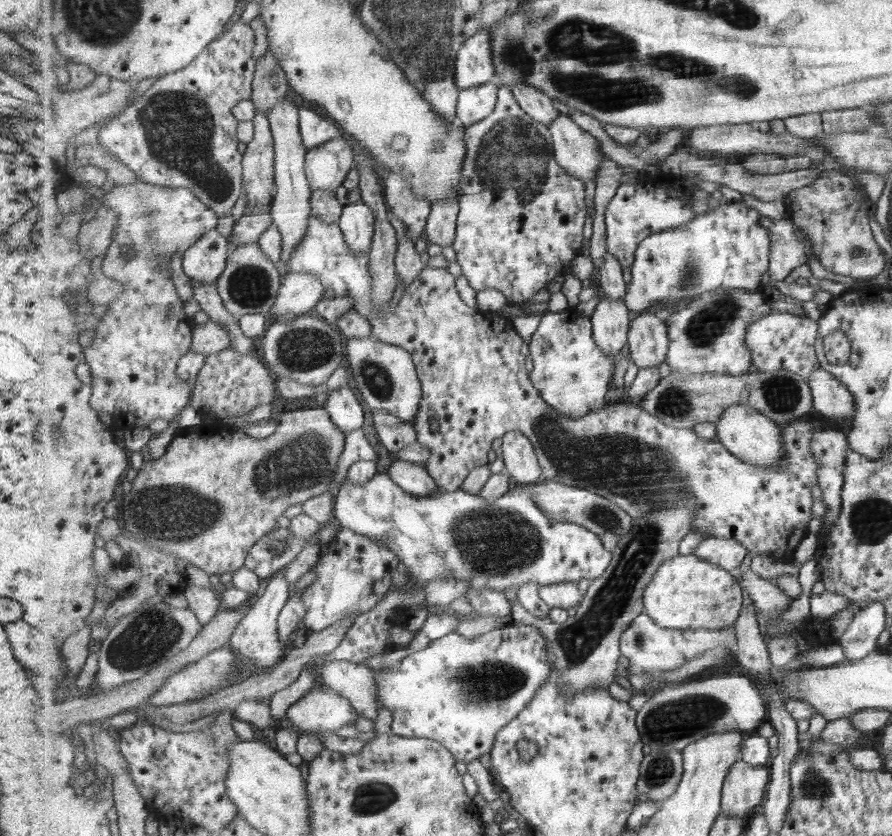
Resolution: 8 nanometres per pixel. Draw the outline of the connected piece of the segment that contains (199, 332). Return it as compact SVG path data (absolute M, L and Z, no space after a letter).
M210 320L207 324L194 324L193 342L191 351L214 355L232 346L232 338L229 331L218 322Z

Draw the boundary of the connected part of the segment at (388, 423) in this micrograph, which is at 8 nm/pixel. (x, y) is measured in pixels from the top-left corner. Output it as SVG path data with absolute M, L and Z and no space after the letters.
M385 409L374 410L372 420L378 440L393 456L406 446L418 442L414 424L403 421Z

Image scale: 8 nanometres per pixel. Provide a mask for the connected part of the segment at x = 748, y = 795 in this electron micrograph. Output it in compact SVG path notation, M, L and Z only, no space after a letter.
M740 759L725 779L722 810L732 817L747 819L750 811L765 802L770 781L768 766L755 766Z

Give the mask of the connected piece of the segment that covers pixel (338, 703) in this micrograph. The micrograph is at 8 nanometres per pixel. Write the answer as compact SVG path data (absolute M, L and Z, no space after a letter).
M321 686L290 706L285 723L297 727L300 734L323 735L353 725L359 715L348 698Z

